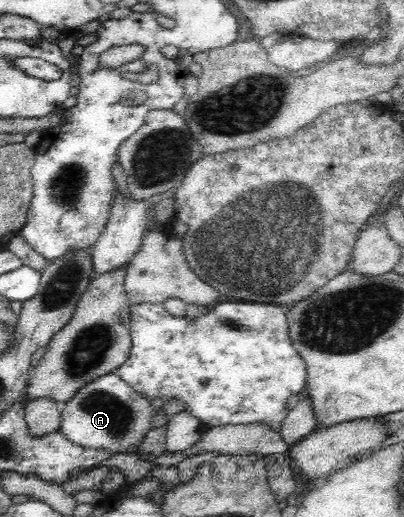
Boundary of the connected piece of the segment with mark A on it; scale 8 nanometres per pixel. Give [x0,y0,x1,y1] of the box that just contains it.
[58,372,154,455]

